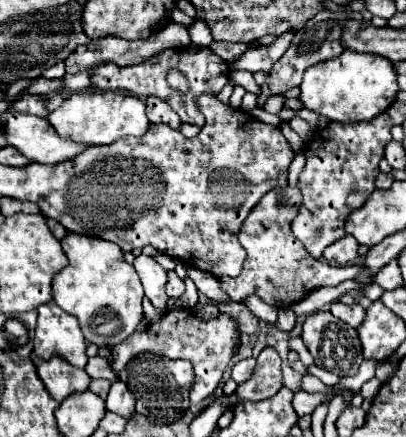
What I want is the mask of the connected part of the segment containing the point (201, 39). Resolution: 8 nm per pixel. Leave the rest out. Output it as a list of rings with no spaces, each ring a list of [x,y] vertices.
[[[195,19],[195,21],[191,23],[191,27],[189,27],[189,37],[191,37],[191,41],[193,41],[195,45],[203,45],[203,47],[207,47],[207,45],[213,41],[209,27],[205,27],[205,23],[201,23],[199,19]]]

